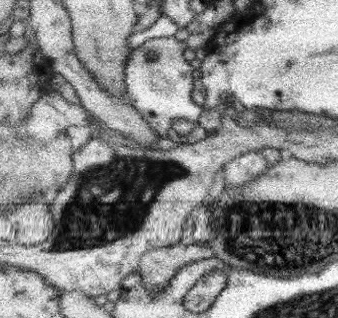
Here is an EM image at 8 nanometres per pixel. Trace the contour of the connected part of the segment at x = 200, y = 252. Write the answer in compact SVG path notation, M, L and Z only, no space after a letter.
M195 242L191 245L180 243L170 248L156 248L141 258L139 273L149 290L163 290L184 266L214 257L215 252L210 246L203 247Z

